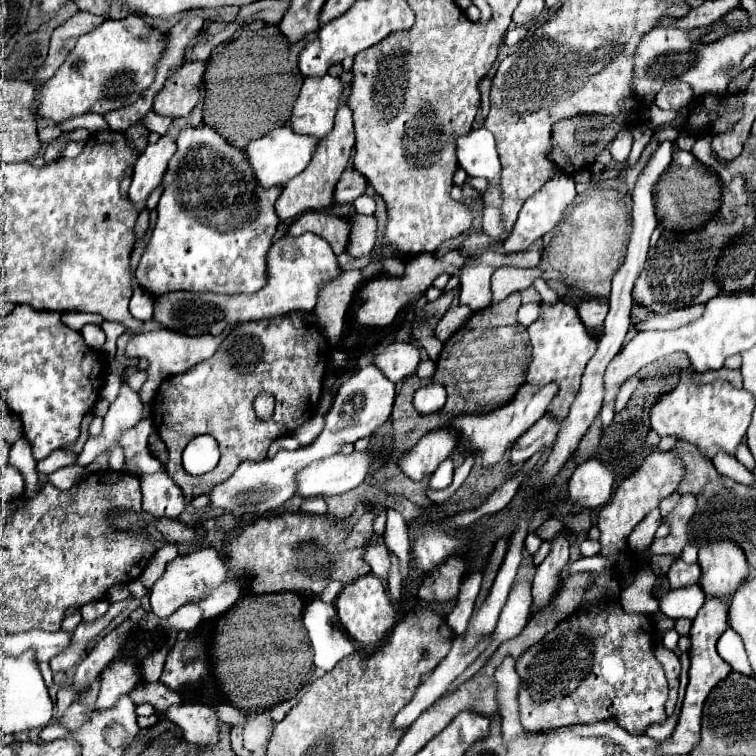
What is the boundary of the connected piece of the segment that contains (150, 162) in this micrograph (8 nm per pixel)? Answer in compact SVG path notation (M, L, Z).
M161 135L157 143L149 143L145 147L145 151L139 155L135 163L133 179L129 187L129 199L133 199L133 203L145 201L149 193L161 183L169 167L169 159L175 151L177 151L177 143L169 135Z

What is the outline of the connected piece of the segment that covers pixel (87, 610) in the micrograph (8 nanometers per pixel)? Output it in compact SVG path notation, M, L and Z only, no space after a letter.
M101 599L101 601L91 601L87 605L81 607L81 615L83 615L83 621L85 623L93 623L97 621L99 617L103 617L109 609L109 601L107 599Z

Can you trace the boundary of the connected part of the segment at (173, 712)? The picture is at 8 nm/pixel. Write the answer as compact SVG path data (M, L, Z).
M179 703L169 707L163 715L171 723L179 725L183 731L183 737L189 743L195 743L199 747L217 743L219 733L219 719L215 717L213 709L209 705L201 703Z

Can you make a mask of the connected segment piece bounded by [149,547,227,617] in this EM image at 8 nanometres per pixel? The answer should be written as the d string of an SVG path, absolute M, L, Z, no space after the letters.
M205 547L193 555L177 557L173 559L173 563L169 563L169 567L165 567L165 575L161 575L161 579L157 579L157 583L151 587L151 611L159 617L169 617L181 605L205 597L213 587L217 587L225 579L225 575L227 569L215 547Z

